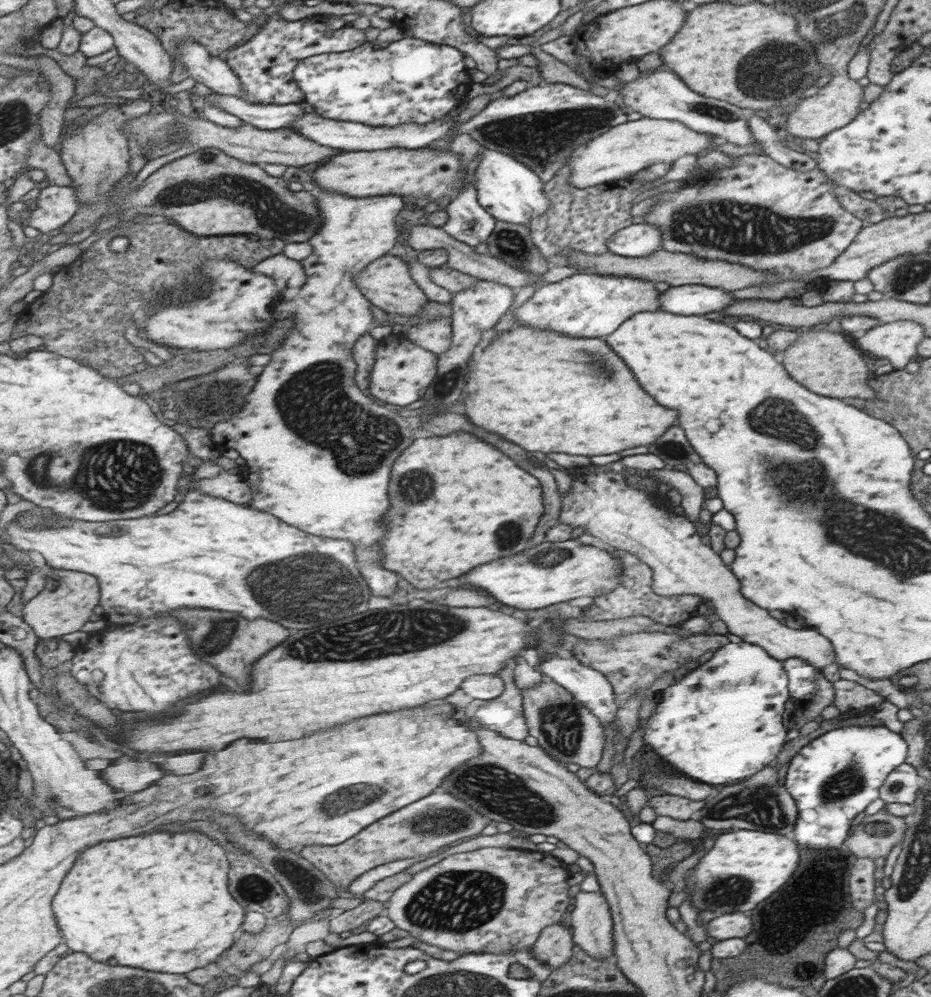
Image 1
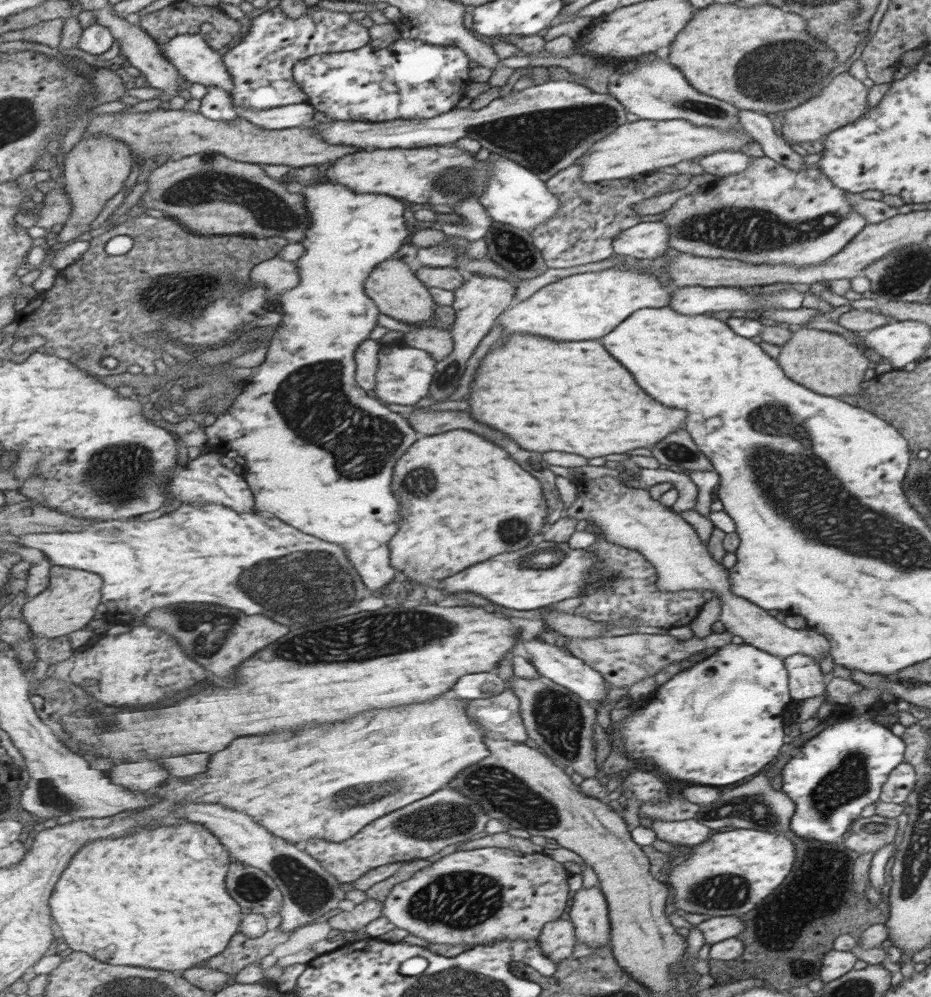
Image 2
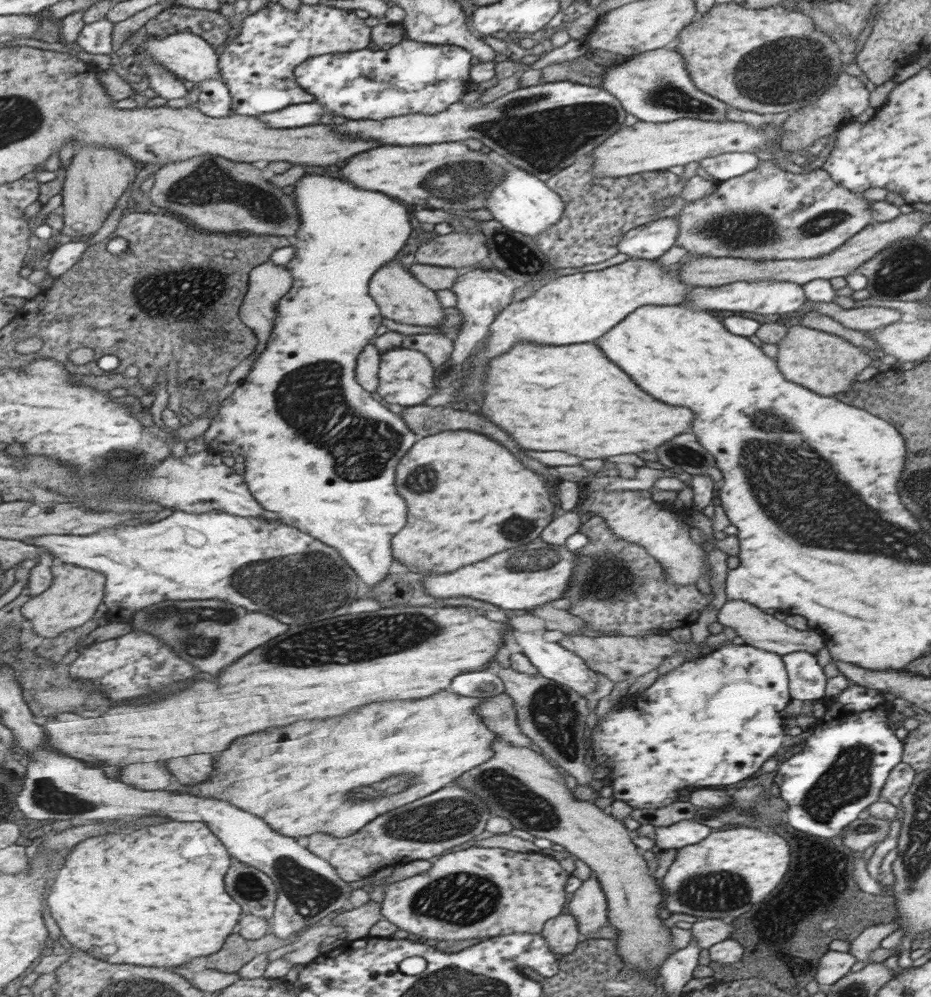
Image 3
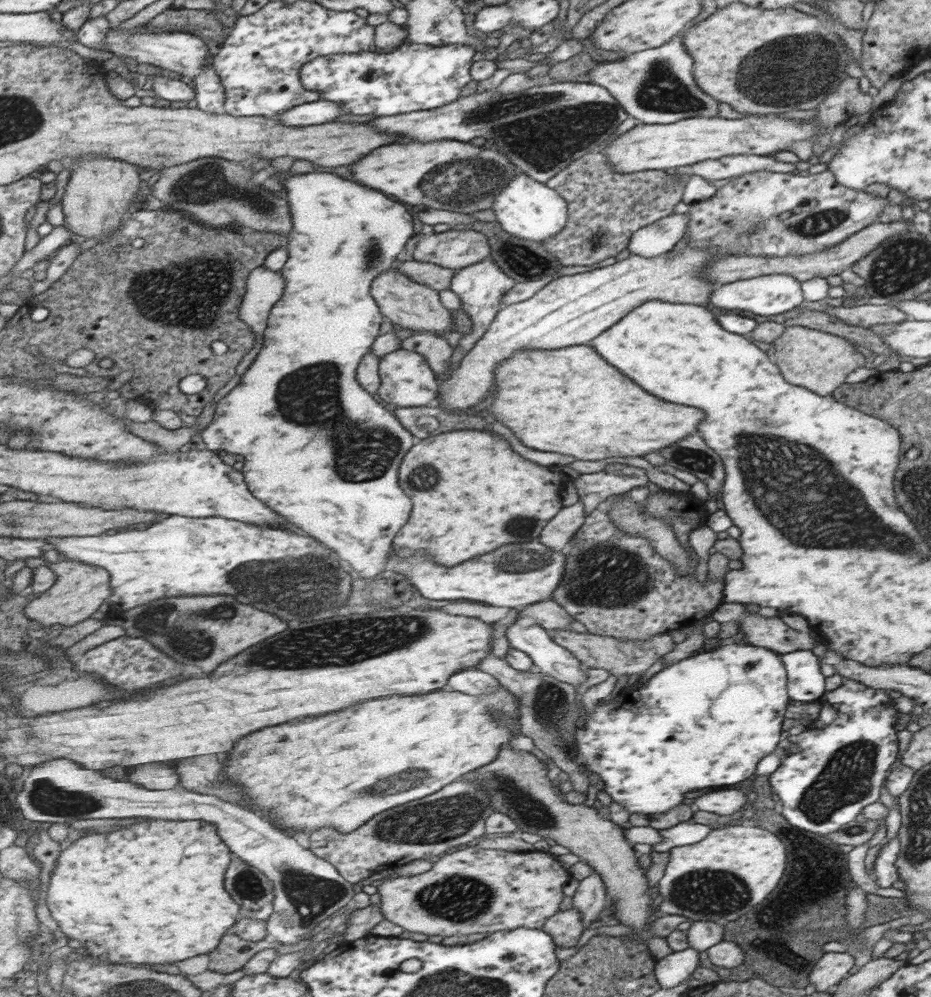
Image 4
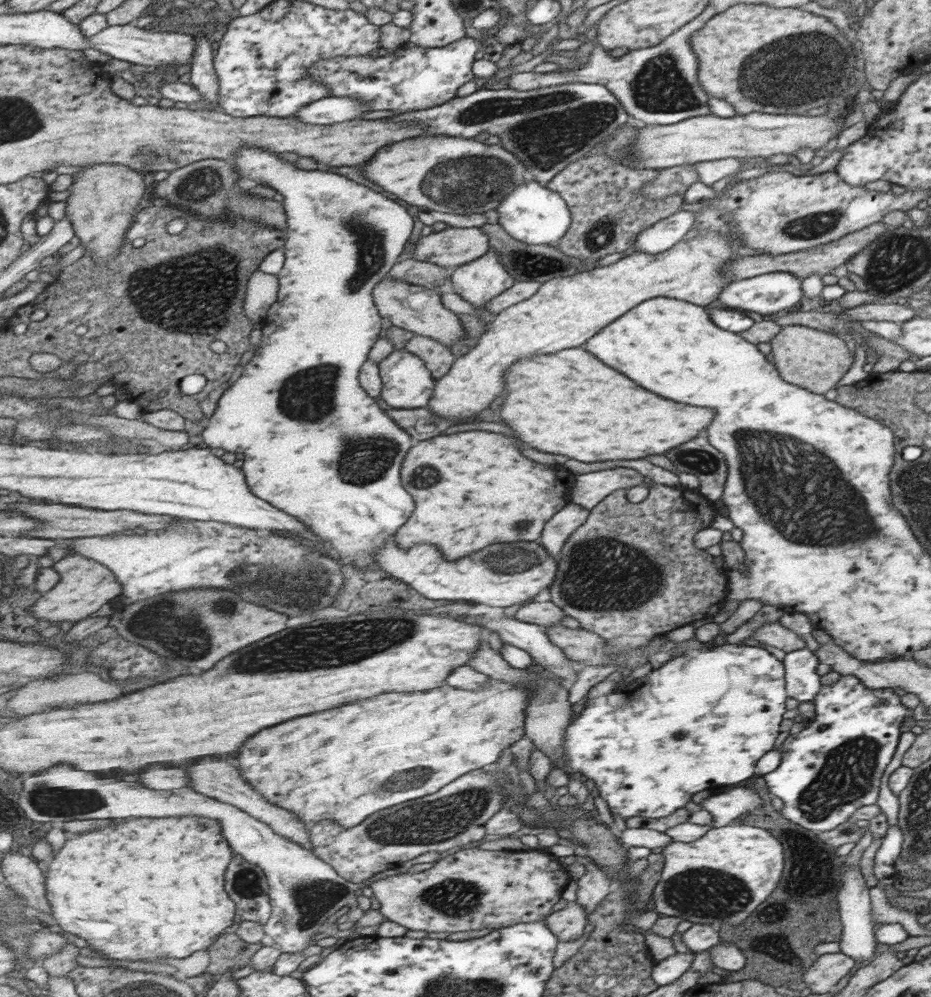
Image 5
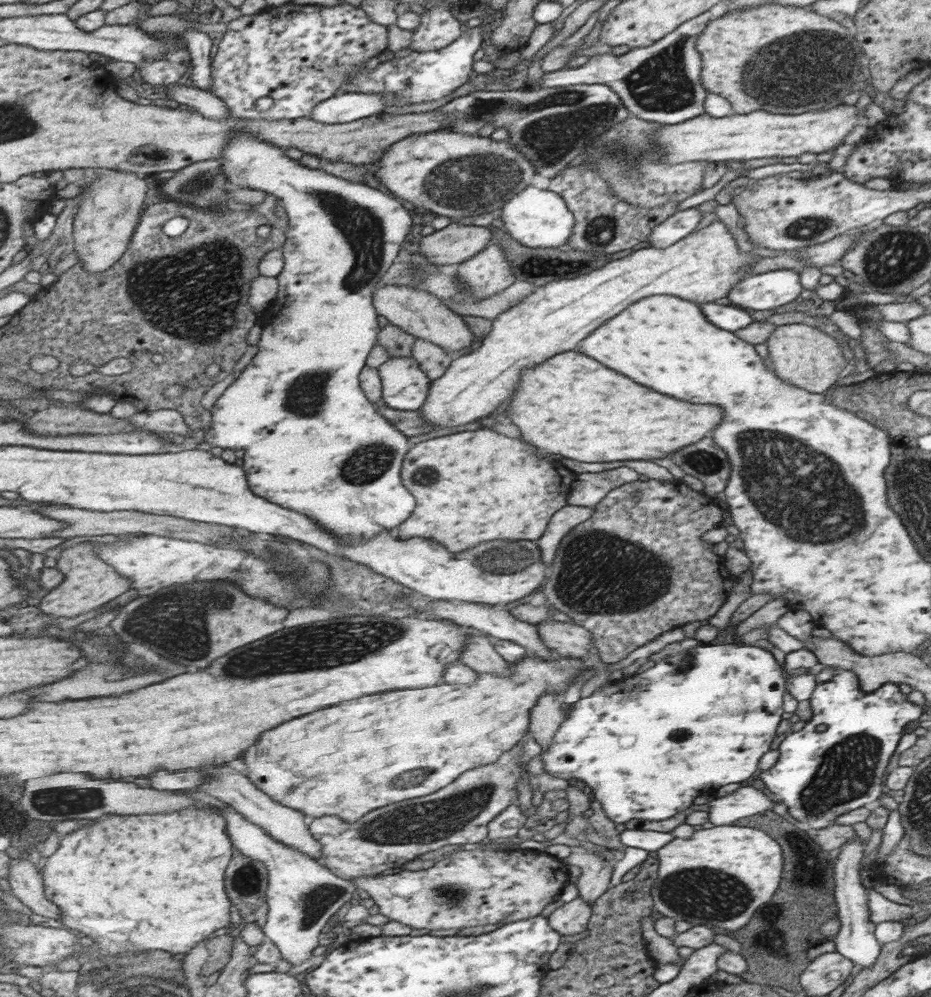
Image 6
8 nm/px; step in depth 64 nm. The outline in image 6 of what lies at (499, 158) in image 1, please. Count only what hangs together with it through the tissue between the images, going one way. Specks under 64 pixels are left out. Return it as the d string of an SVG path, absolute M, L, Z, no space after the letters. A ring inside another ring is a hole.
M529 185L524 188L524 191L517 192L512 199L509 199L507 203L501 207L499 214L500 220L504 223L502 228L523 246L527 248L554 248L561 250L567 248L567 239L571 235L573 226L571 210L564 203L563 198L545 189L543 185Z

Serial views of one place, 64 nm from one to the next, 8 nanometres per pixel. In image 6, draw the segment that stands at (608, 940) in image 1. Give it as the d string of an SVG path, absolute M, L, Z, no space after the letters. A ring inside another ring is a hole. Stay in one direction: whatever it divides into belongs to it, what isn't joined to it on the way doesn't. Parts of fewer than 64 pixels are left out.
M572 851L565 858L565 864L573 865L581 870L577 878L577 894L584 898L585 902L593 904L596 899L600 899L604 892L609 890L609 876L611 876L611 866L601 860L595 854L583 852L583 854L573 854Z

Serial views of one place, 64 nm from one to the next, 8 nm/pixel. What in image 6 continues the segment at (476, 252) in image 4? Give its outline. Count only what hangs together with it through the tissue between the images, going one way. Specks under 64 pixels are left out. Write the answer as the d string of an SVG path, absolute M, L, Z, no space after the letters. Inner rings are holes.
M455 221L444 229L422 236L415 248L432 264L459 264L483 250L491 235L487 227Z

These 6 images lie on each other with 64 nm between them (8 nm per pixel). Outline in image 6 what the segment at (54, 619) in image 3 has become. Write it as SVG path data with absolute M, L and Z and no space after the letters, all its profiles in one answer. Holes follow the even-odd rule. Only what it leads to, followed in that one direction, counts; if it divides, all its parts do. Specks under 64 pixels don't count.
M77 544L61 551L56 559L56 567L65 573L65 580L57 588L50 590L47 596L43 596L40 607L49 615L60 618L81 616L104 605L111 605L115 596L121 596L131 588L132 580L119 576L119 572L113 570L113 565L103 562L103 558L97 558L95 546Z

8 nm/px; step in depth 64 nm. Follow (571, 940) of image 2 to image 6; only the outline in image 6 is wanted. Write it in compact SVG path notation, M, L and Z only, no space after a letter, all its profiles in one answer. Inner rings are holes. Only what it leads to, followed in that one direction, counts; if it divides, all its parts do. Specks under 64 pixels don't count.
M577 896L571 902L564 903L553 910L547 920L548 924L562 937L573 936L585 931L591 917L592 904Z

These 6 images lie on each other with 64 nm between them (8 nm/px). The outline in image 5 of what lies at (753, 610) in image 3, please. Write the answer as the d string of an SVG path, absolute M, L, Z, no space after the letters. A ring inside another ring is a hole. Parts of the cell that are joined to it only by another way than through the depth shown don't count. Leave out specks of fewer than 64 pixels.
M779 621L765 623L755 628L750 637L762 645L770 645L785 653L805 647L805 642L798 634L785 628Z

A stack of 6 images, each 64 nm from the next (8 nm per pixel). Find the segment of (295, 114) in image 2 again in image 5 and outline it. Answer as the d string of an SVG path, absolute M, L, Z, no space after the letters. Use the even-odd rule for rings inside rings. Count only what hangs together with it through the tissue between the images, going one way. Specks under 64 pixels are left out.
M329 96L311 103L296 114L296 118L307 124L337 124L357 118L357 114L369 109L358 98Z

